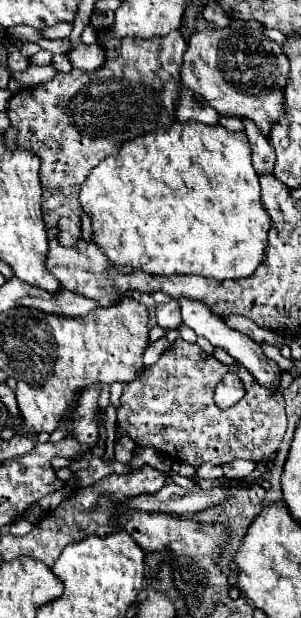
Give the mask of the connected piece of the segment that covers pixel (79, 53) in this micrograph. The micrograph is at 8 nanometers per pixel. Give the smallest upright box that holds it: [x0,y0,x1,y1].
[69,23,105,71]

